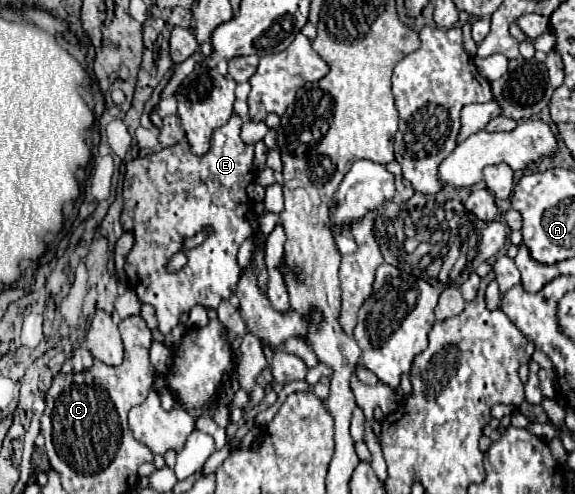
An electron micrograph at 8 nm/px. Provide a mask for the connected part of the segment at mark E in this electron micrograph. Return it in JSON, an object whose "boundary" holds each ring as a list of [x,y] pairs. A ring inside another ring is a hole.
{"boundary":[[[233,114],[225,126],[213,132],[211,148],[203,156],[193,154],[185,144],[175,144],[125,164],[125,178],[123,178],[123,192],[121,192],[123,194],[121,224],[123,224],[123,232],[131,232],[135,238],[133,248],[125,258],[127,282],[129,282],[129,288],[137,292],[141,302],[147,302],[155,308],[159,330],[163,334],[169,334],[179,324],[179,316],[189,314],[189,310],[195,304],[201,304],[205,308],[217,308],[219,302],[223,298],[229,298],[237,288],[237,282],[241,276],[241,268],[237,264],[237,250],[243,240],[253,236],[247,222],[247,210],[251,204],[245,188],[255,180],[253,146],[241,140],[239,136],[241,124],[243,124],[241,116]],[[205,226],[211,226],[213,234],[201,246],[187,252],[187,264],[179,272],[169,272],[167,262],[171,260],[173,254],[181,250],[181,242],[187,236],[195,236]]]}

